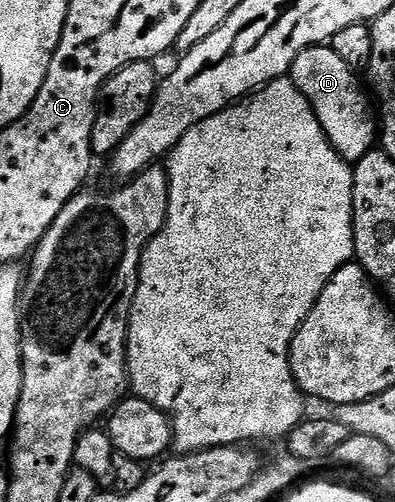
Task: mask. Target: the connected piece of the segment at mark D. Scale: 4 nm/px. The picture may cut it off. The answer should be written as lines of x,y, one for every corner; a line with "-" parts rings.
319,45
316,47
305,47
304,50
302,50
301,53
297,55
297,57
294,58
294,64
290,67
290,73
289,78
293,79
294,84
296,85
296,89
300,89
300,93
303,95
303,97
308,101
308,105
312,110
314,111
314,116
318,118
320,121
320,125
324,129
324,133
326,134
326,139
329,143
331,143
334,148
336,149
336,153
338,156
344,160
345,163
348,164
356,164
359,163
362,158
364,158
365,155
367,155
370,151
375,150
376,147
376,119
373,114
370,115
368,112
366,112
366,95
367,92
364,90
362,92
362,87
360,84
358,84
359,76
353,71
351,67
348,65
344,65
344,61
340,61
340,57
336,57
336,53
333,51
333,49
330,48
328,45

